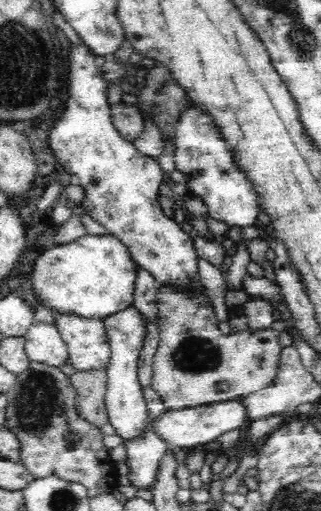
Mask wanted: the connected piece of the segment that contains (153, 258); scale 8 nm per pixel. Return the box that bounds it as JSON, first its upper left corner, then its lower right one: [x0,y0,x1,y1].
[47,43,204,293]

